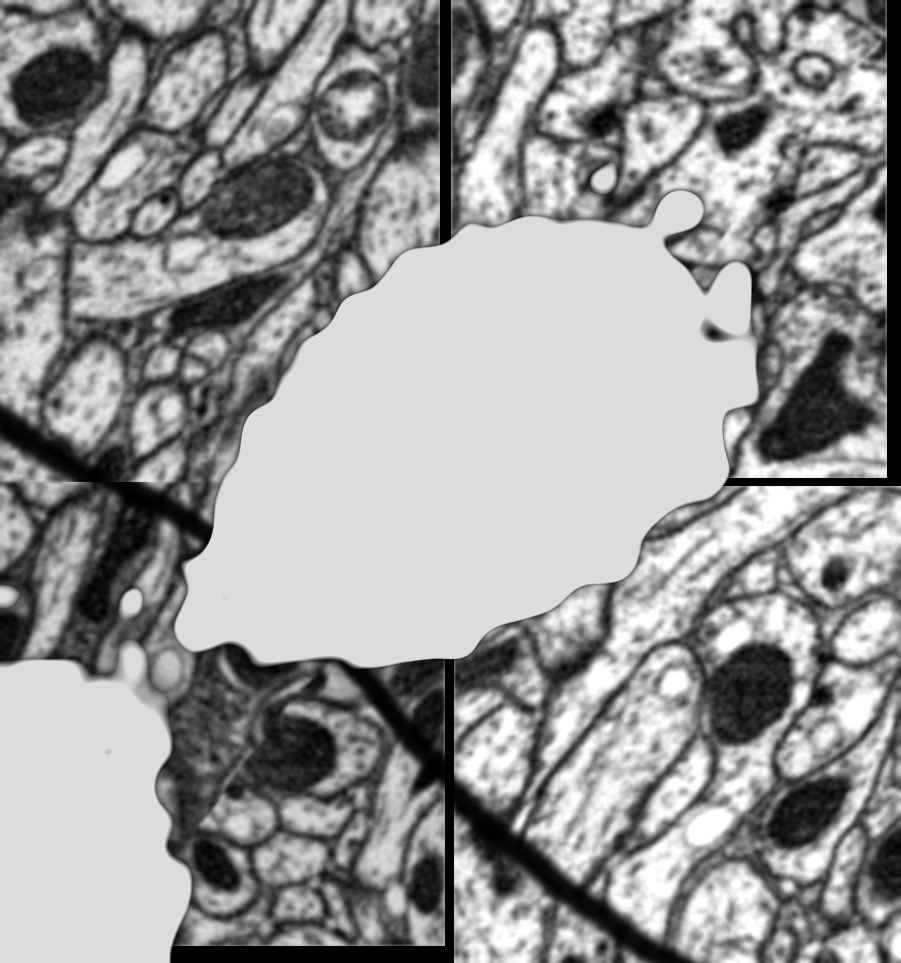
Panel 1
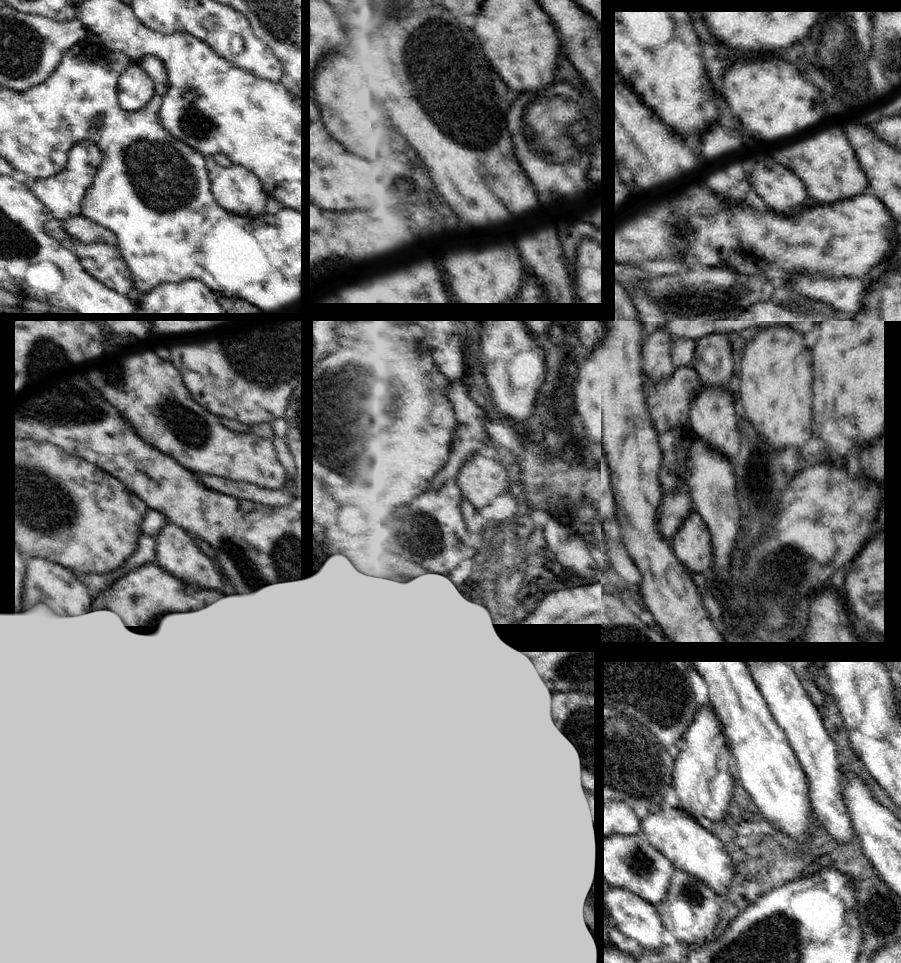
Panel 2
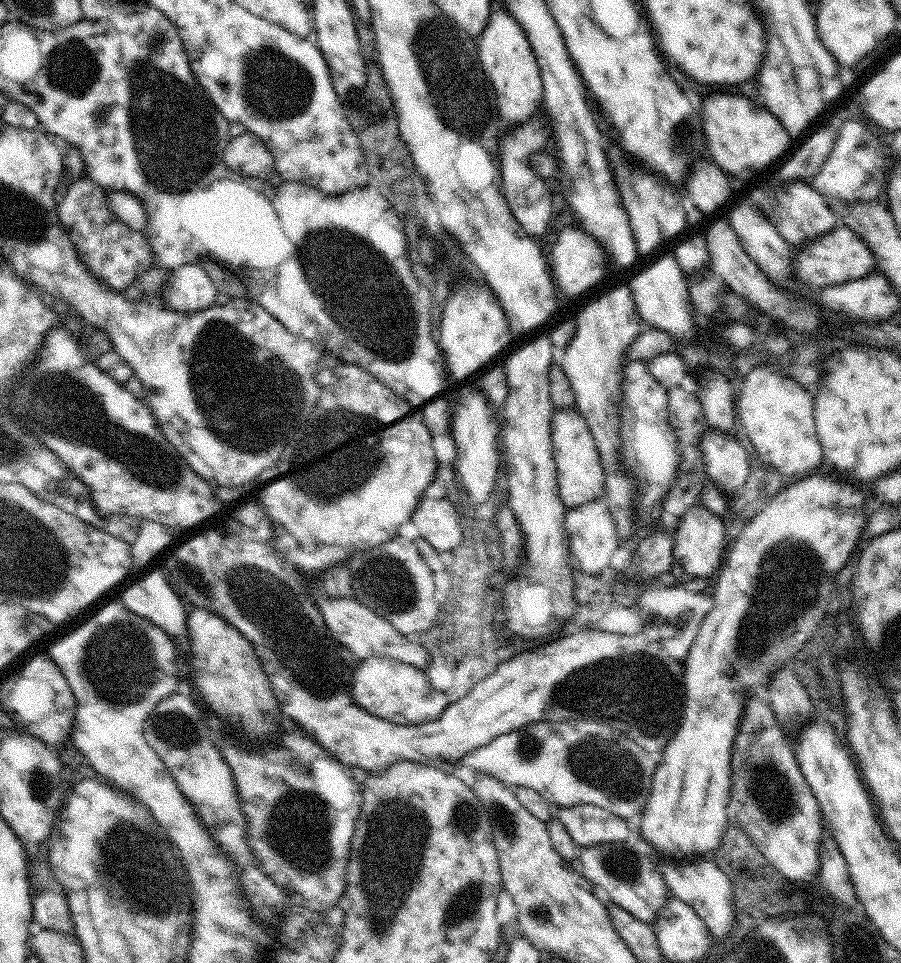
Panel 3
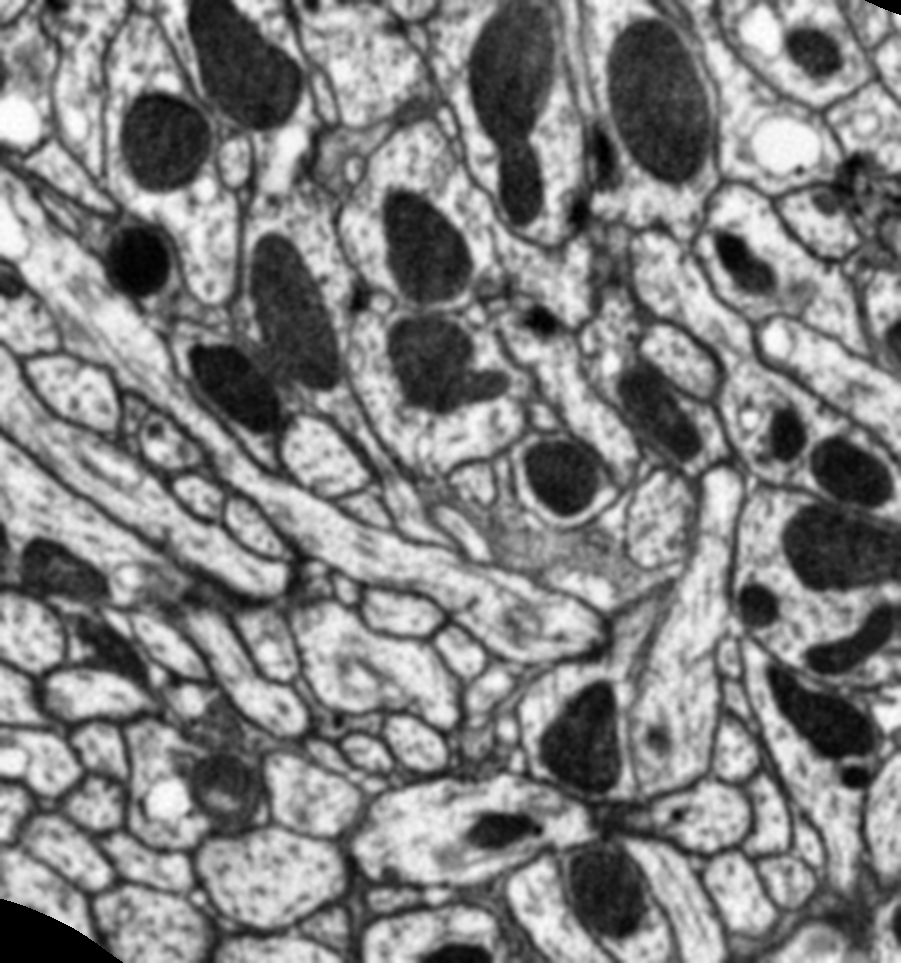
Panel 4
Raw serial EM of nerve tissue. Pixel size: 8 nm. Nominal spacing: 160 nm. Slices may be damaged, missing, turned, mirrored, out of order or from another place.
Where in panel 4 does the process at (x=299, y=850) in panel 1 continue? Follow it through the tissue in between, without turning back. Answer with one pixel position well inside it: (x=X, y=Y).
(x=770, y=835)

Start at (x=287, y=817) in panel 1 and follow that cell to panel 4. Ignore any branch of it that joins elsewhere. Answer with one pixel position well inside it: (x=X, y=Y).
(x=735, y=756)

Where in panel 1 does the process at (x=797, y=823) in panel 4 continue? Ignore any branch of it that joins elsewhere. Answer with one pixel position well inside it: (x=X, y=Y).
(x=299, y=903)

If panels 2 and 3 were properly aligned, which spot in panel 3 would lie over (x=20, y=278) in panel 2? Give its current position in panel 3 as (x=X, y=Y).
(x=16, y=259)

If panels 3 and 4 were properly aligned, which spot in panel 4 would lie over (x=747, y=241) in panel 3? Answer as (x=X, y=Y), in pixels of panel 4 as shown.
(x=127, y=690)

